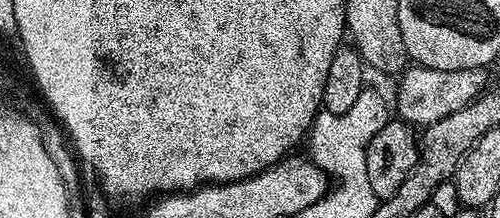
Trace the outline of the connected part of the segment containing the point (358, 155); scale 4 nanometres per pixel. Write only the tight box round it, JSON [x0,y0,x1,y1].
[306,96,384,187]

